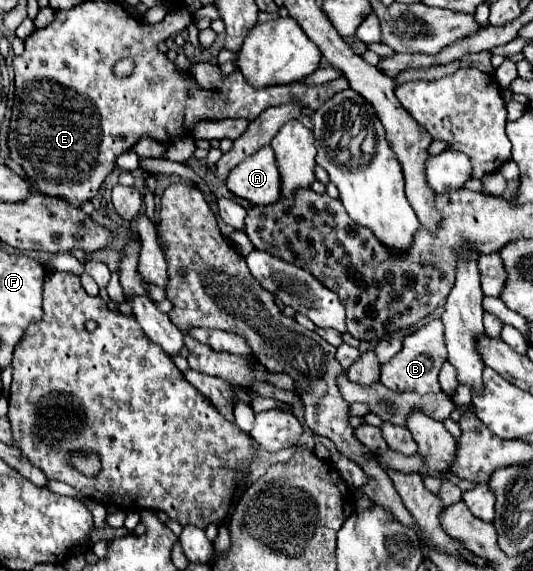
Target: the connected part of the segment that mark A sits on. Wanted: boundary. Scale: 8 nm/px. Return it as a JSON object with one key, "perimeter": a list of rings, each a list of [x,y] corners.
{"perimeter":[[[264,145],[254,155],[246,157],[226,177],[228,189],[254,205],[270,205],[278,201],[280,183],[282,177],[278,173],[276,155],[270,145]]]}

